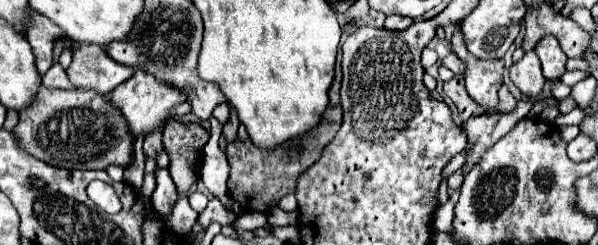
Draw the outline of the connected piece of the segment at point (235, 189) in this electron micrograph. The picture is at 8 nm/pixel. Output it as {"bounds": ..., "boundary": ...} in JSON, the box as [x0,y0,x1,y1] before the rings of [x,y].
{"bounds":[226,107,342,213],"boundary":[[[328,107],[320,125],[316,125],[310,133],[304,133],[300,137],[294,137],[294,139],[282,143],[274,151],[258,149],[250,139],[228,143],[226,157],[230,163],[230,179],[228,179],[230,197],[240,203],[244,213],[250,213],[250,211],[268,213],[272,207],[276,207],[280,197],[294,193],[294,187],[296,187],[294,179],[302,173],[302,171],[298,171],[294,175],[294,169],[308,169],[310,155],[320,155],[324,145],[328,145],[334,139],[340,125],[342,125],[342,107]]]}

